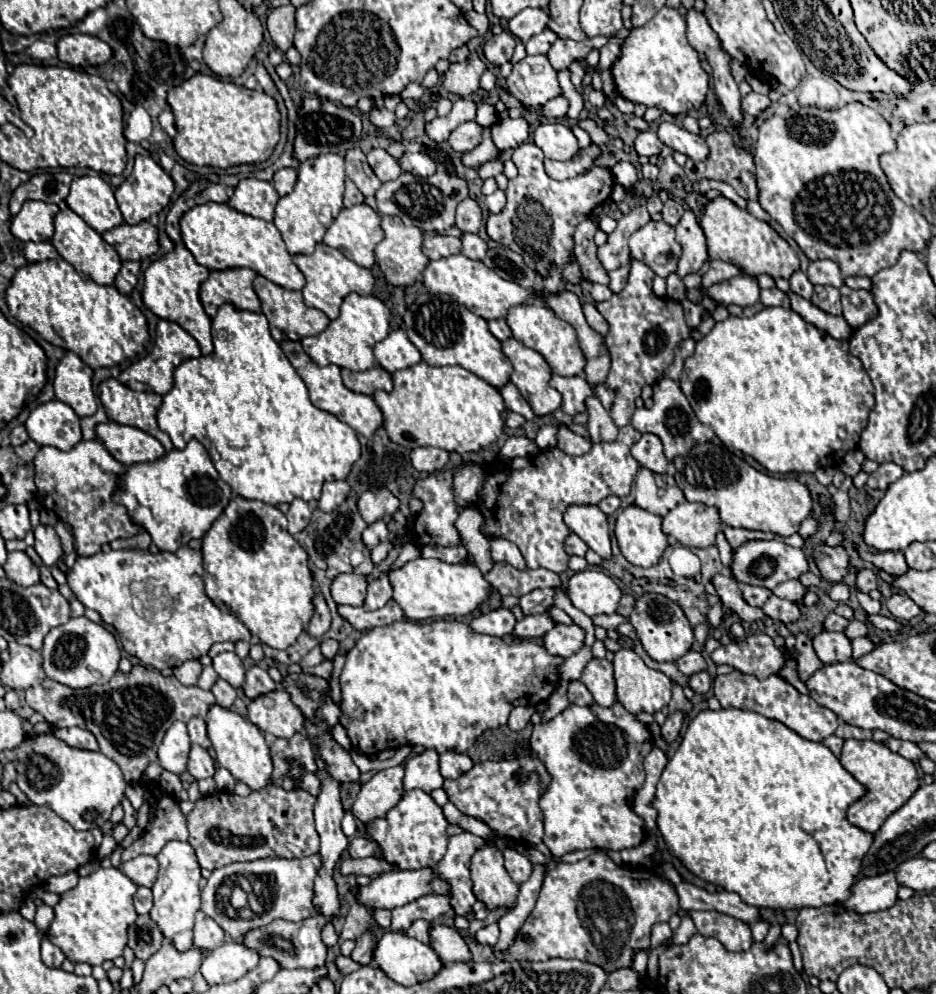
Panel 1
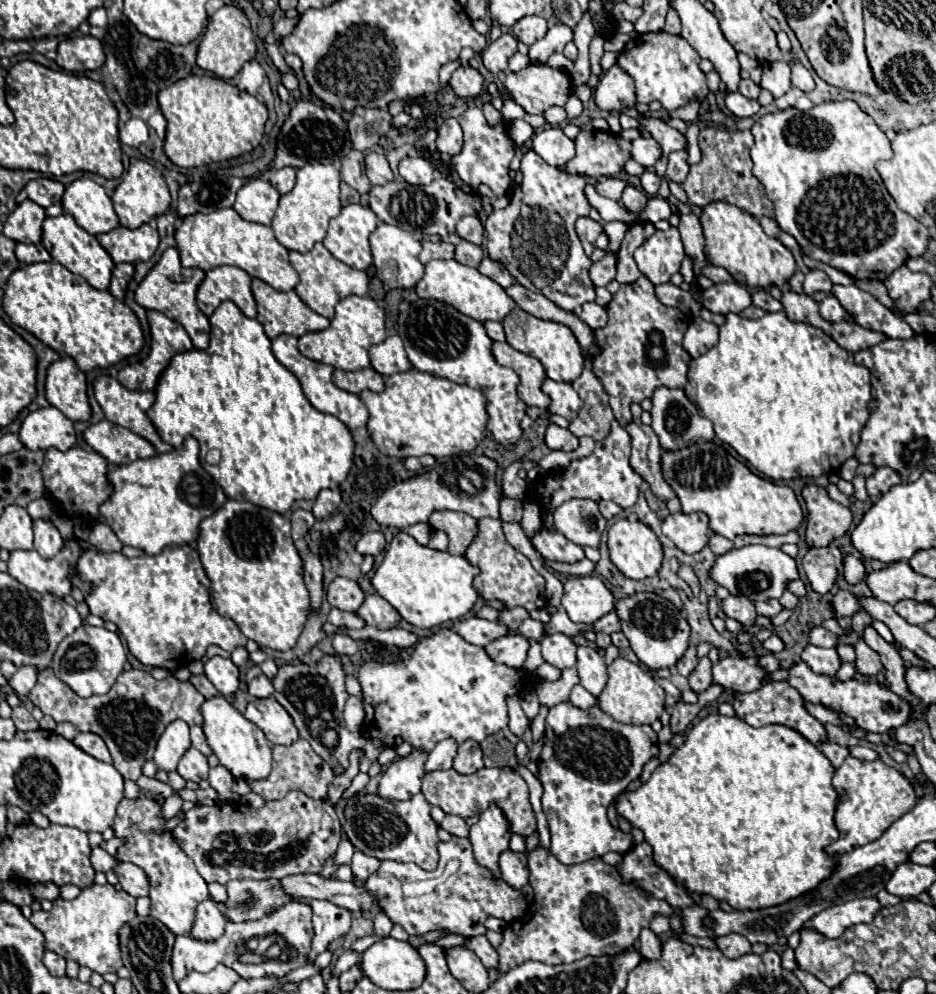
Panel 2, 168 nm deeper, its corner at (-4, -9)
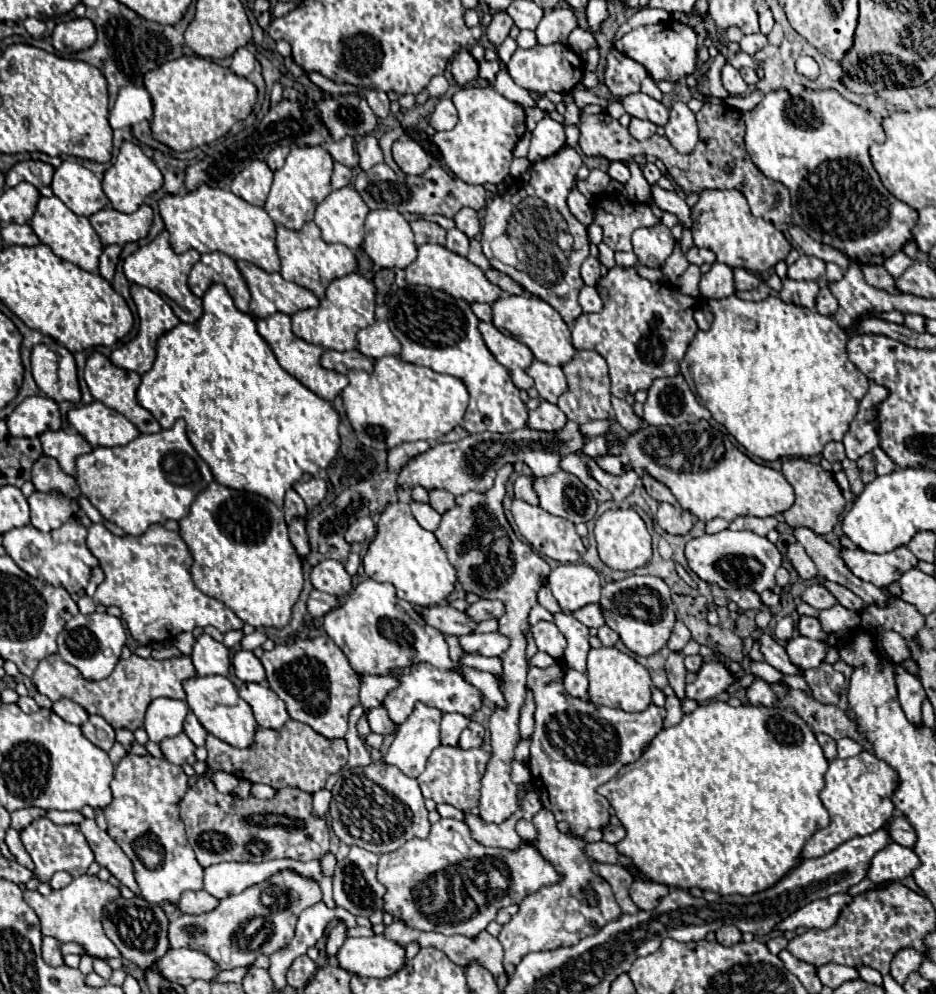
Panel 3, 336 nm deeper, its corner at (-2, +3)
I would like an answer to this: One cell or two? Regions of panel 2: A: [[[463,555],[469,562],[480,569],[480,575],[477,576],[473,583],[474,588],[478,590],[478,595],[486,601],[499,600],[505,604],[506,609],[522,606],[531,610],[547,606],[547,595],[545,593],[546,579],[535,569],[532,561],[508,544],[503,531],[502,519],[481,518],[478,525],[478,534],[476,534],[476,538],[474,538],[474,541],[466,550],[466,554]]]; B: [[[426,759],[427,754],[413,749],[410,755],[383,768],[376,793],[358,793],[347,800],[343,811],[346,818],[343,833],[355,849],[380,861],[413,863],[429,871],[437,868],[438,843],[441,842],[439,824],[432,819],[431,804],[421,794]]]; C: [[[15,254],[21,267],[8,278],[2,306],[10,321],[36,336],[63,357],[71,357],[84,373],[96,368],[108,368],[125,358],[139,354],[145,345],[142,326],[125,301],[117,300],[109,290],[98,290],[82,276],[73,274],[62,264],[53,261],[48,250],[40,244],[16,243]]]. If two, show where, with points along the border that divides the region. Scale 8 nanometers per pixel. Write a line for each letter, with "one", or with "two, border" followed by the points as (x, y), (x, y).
A: one
B: two, border (375, 793), (383, 799), (388, 799), (392, 802), (410, 799), (416, 793), (420, 793)
C: two, border (52, 261), (37, 261), (21, 265)

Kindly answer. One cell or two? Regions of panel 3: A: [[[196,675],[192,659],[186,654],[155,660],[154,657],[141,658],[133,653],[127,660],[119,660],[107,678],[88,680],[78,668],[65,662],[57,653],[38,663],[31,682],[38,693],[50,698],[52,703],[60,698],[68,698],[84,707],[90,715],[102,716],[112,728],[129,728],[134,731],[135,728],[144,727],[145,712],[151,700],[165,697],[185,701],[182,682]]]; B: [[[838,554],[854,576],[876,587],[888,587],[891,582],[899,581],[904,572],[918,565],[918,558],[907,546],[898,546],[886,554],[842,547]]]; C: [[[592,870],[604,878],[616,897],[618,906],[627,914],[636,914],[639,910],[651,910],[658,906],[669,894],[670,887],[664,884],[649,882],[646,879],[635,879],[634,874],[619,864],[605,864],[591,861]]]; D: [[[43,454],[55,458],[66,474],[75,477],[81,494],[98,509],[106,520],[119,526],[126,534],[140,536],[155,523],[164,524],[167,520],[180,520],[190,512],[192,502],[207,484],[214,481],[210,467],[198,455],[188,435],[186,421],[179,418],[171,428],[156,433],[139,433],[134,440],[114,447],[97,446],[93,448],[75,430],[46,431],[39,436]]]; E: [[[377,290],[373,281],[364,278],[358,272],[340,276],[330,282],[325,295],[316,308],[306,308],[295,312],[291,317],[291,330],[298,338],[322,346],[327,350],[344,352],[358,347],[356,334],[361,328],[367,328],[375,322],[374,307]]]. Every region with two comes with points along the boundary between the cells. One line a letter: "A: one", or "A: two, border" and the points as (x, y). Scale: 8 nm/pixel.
A: one
B: one
C: two, border (634, 878), (629, 886), (628, 894), (639, 909)
D: two, border (91, 448), (74, 461), (75, 476)
E: one

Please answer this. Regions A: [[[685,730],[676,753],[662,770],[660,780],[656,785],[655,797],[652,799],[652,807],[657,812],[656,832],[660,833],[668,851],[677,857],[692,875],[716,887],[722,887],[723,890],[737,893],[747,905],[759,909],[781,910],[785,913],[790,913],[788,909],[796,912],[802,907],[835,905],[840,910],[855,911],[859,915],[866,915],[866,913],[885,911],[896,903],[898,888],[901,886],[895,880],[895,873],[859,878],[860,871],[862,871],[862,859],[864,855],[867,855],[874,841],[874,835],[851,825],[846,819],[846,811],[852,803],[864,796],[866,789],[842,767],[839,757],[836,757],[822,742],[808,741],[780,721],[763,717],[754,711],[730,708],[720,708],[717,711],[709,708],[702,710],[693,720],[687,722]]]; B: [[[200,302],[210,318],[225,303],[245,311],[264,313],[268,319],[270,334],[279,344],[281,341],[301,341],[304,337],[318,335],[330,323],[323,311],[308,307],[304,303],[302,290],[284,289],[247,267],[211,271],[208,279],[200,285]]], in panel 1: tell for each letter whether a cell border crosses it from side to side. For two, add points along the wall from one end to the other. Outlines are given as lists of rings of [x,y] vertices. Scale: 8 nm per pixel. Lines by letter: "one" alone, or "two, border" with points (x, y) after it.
A: two, border (859, 878), (850, 888), (849, 895), (842, 901), (837, 901), (834, 904)
B: two, border (257, 275), (253, 279), (252, 285), (256, 298), (260, 303), (261, 311)

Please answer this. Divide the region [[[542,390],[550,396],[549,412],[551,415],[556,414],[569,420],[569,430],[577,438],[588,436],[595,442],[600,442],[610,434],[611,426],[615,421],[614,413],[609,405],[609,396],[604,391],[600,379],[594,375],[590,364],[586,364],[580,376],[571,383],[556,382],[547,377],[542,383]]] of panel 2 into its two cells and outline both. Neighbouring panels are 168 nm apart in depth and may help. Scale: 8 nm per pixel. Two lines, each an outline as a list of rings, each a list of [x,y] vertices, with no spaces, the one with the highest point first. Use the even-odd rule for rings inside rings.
[[[586,364],[580,376],[571,384],[584,401],[584,406],[579,410],[578,417],[570,421],[570,432],[577,438],[588,436],[595,442],[604,440],[610,434],[615,418],[609,405],[609,396],[600,379],[594,375],[592,366]]]
[[[547,377],[542,383],[542,390],[550,396],[549,412],[551,415],[556,414],[569,421],[578,417],[578,412],[584,406],[584,401],[580,399],[571,383],[556,382]]]

